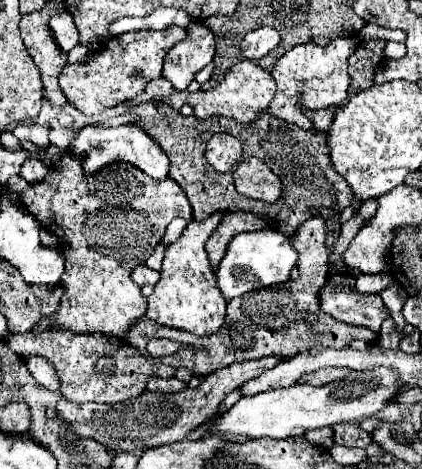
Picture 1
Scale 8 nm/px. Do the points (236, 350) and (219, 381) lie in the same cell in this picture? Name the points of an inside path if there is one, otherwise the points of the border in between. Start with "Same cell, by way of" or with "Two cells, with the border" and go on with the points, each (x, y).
Two cells, with the border (200, 377), (206, 377), (208, 374), (213, 374), (216, 370), (221, 370), (236, 362), (245, 362), (265, 357), (283, 359)

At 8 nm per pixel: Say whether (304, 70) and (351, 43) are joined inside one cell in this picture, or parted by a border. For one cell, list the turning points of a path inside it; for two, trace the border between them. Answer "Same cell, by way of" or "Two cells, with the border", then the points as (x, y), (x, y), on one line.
Same cell, by way of (327, 59)

